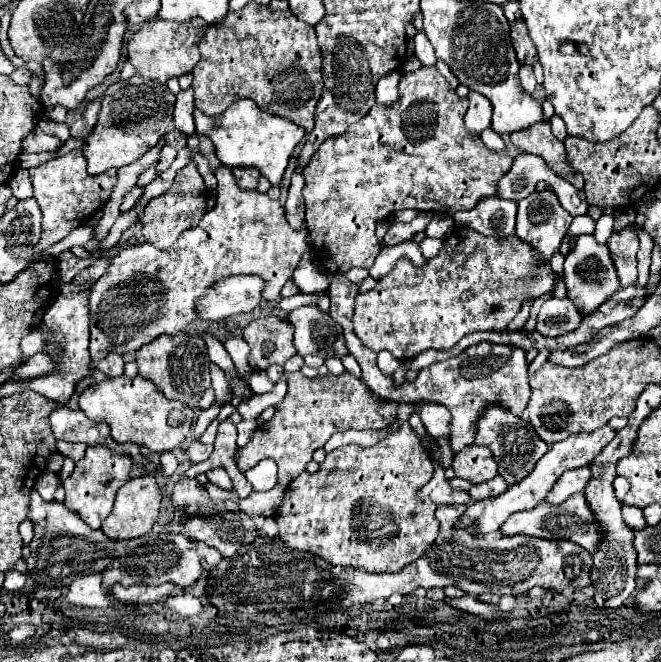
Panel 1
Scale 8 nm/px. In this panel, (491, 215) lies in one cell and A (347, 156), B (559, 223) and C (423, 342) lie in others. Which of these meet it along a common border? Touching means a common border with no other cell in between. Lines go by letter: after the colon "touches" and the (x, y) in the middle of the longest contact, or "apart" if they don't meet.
A: touches (476, 204)
B: touches (515, 218)
C: touches (486, 236)

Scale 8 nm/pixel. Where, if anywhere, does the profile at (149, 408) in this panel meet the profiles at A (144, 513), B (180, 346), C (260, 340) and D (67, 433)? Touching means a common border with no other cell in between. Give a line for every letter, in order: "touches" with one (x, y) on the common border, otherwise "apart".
A: apart
B: touches (162, 392)
C: apart
D: touches (104, 423)

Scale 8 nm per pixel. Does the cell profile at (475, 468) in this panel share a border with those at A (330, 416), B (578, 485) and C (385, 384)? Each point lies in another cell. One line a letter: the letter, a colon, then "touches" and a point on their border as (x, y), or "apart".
A: apart
B: apart
C: touches (464, 448)

